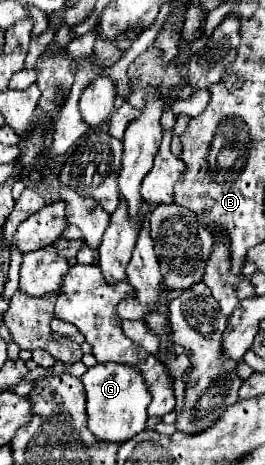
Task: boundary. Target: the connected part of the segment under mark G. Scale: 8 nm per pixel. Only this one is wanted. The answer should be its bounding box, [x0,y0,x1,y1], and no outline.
[81,362,151,444]

